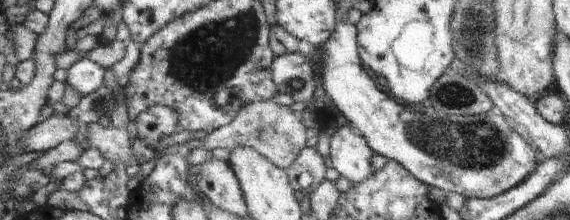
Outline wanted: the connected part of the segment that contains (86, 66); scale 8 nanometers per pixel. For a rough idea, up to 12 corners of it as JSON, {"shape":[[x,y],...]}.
{"shape":[[79,60],[65,83],[83,98],[104,85],[104,68]]}

